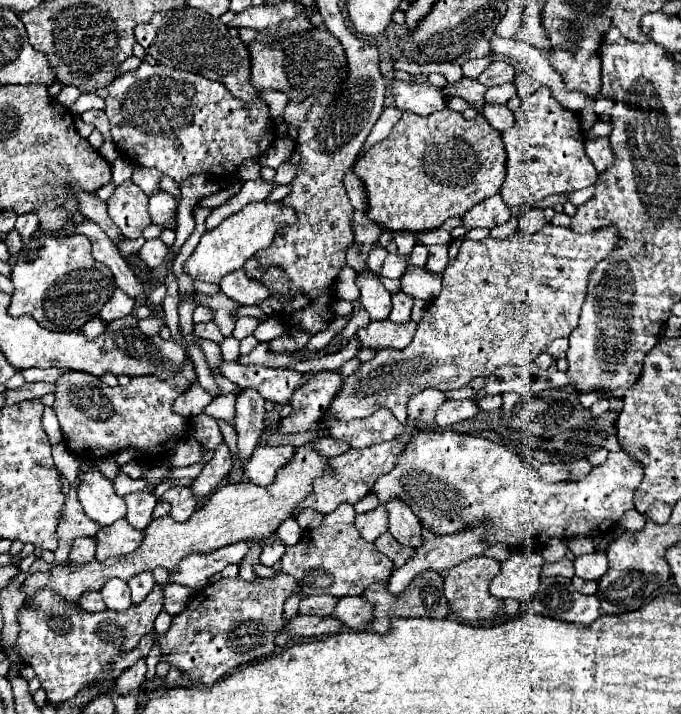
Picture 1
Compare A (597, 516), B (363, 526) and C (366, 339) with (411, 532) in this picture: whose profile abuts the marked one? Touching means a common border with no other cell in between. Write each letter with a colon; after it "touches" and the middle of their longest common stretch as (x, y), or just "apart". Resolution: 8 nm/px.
A: touches (408, 507)
B: touches (387, 516)
C: apart

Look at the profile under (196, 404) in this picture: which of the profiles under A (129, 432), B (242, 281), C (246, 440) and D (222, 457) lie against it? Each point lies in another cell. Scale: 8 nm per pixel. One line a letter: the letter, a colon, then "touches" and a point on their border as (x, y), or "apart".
A: touches (175, 401)
B: apart
C: apart
D: apart

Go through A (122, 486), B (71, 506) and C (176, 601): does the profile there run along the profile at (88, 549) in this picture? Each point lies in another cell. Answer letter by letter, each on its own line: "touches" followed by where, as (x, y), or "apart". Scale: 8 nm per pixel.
A: apart
B: touches (72, 544)
C: apart

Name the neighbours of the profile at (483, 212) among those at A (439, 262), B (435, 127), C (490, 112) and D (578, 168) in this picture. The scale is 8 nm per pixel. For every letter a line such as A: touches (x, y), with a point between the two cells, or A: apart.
A: apart
B: touches (479, 202)
C: apart
D: touches (505, 202)

